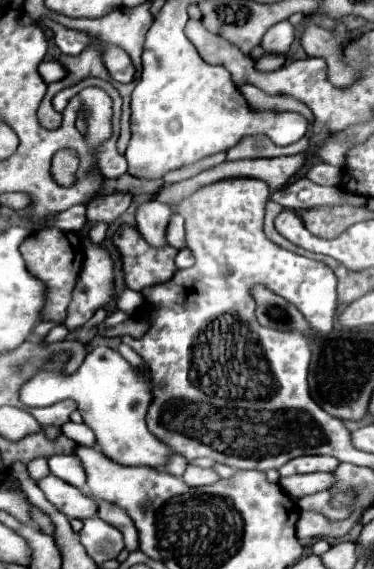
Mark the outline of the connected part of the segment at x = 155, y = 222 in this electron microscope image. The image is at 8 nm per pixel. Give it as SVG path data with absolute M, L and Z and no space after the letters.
M150 199L138 206L135 212L138 232L152 244L152 246L164 246L164 234L166 226L172 215L170 207L155 199Z

